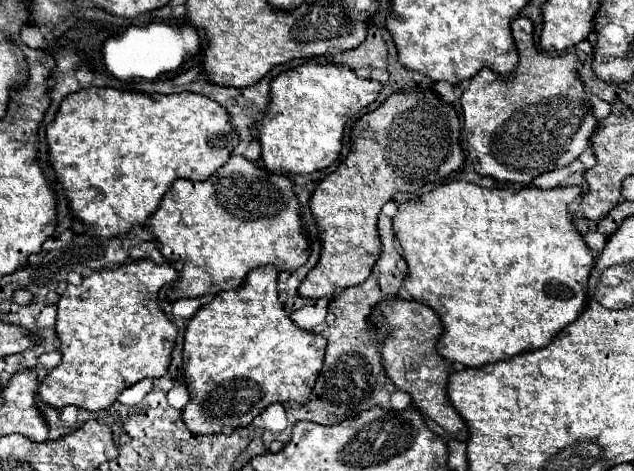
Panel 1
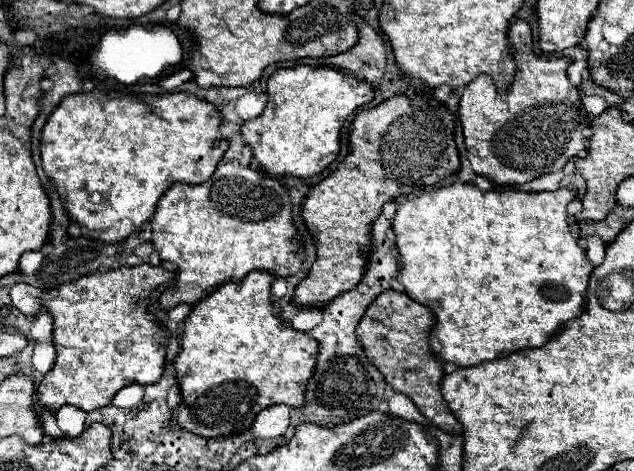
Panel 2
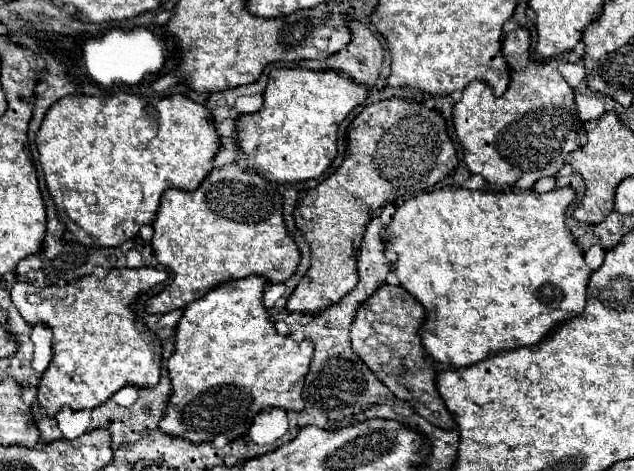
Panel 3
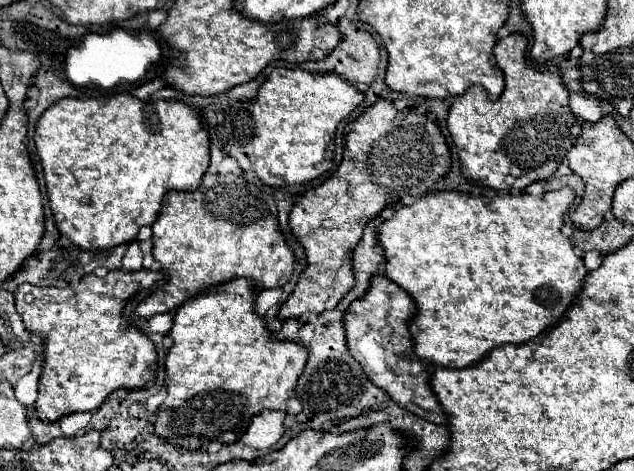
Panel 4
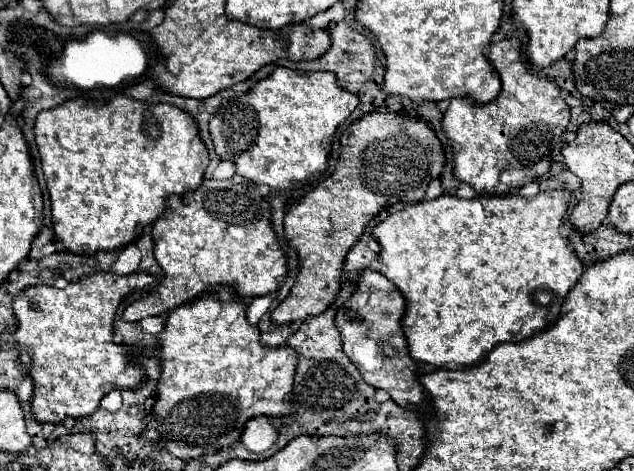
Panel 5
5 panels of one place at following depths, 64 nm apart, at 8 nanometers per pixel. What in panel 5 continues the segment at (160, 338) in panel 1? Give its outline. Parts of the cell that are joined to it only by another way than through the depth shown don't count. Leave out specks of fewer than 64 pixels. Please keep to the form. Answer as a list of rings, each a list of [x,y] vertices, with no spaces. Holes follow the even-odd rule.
[[[142,270],[126,276],[98,272],[62,290],[30,286],[16,294],[16,342],[30,354],[28,368],[34,378],[32,410],[38,422],[58,424],[68,416],[90,416],[108,392],[136,388],[146,378],[142,366],[130,360],[132,348],[114,342],[114,318],[124,296],[154,280],[156,276]]]

